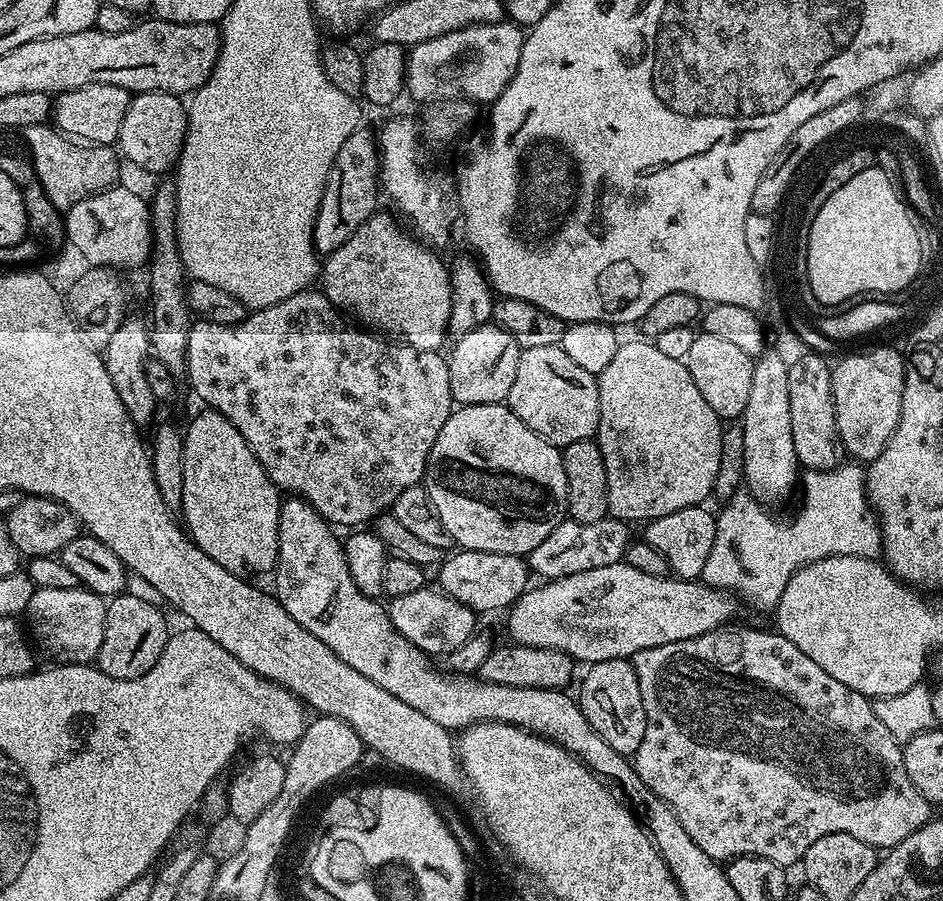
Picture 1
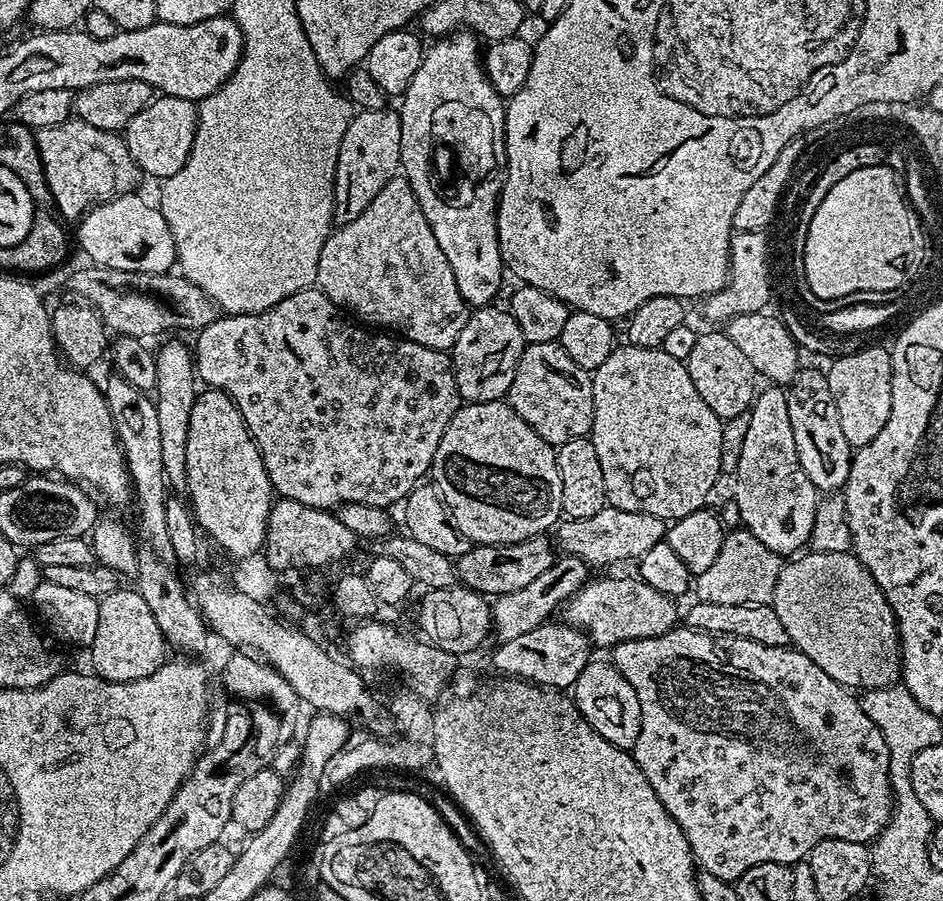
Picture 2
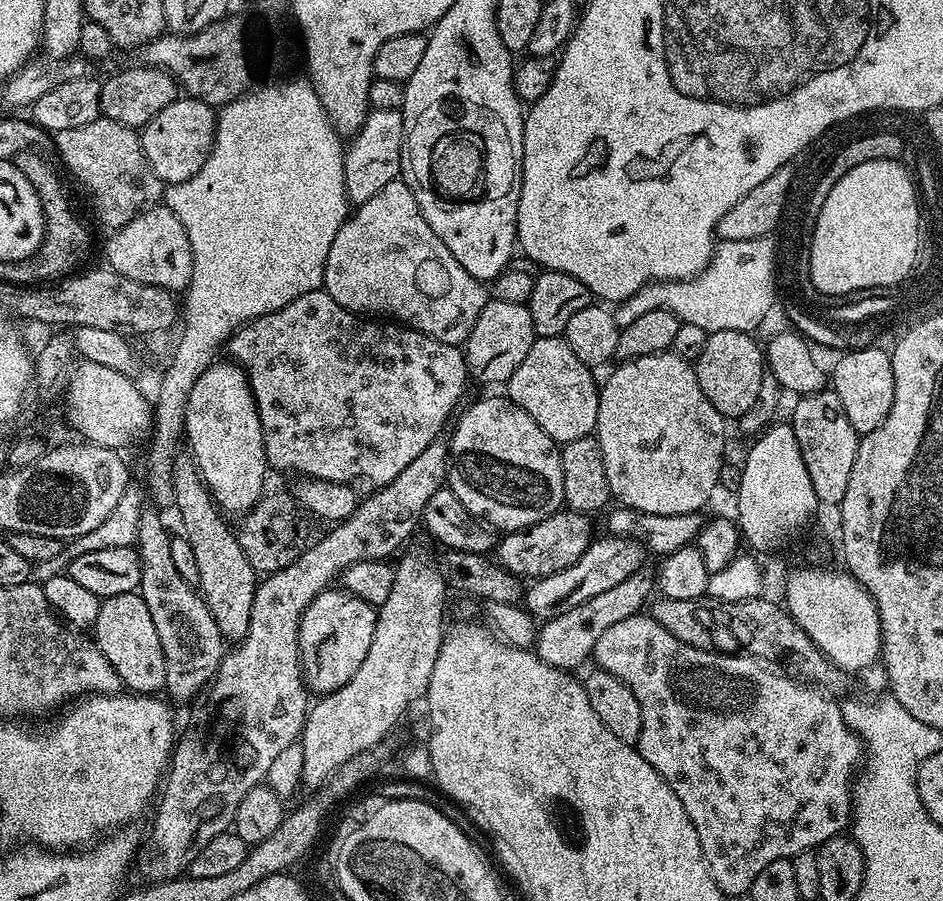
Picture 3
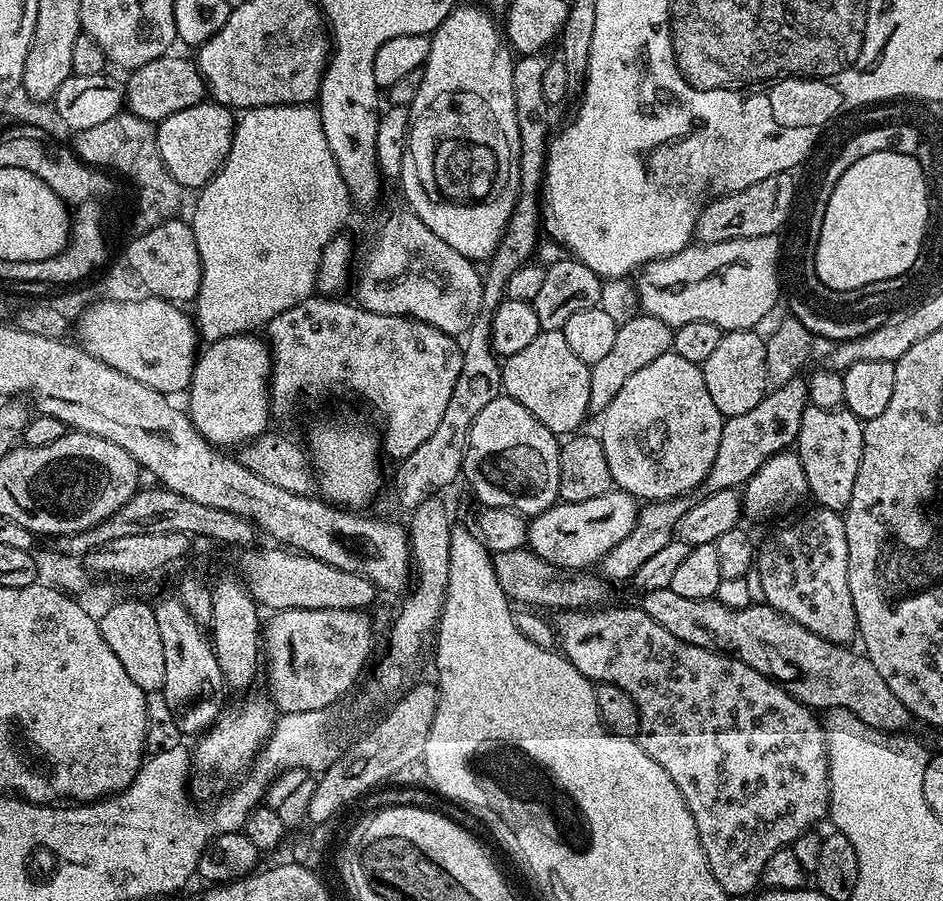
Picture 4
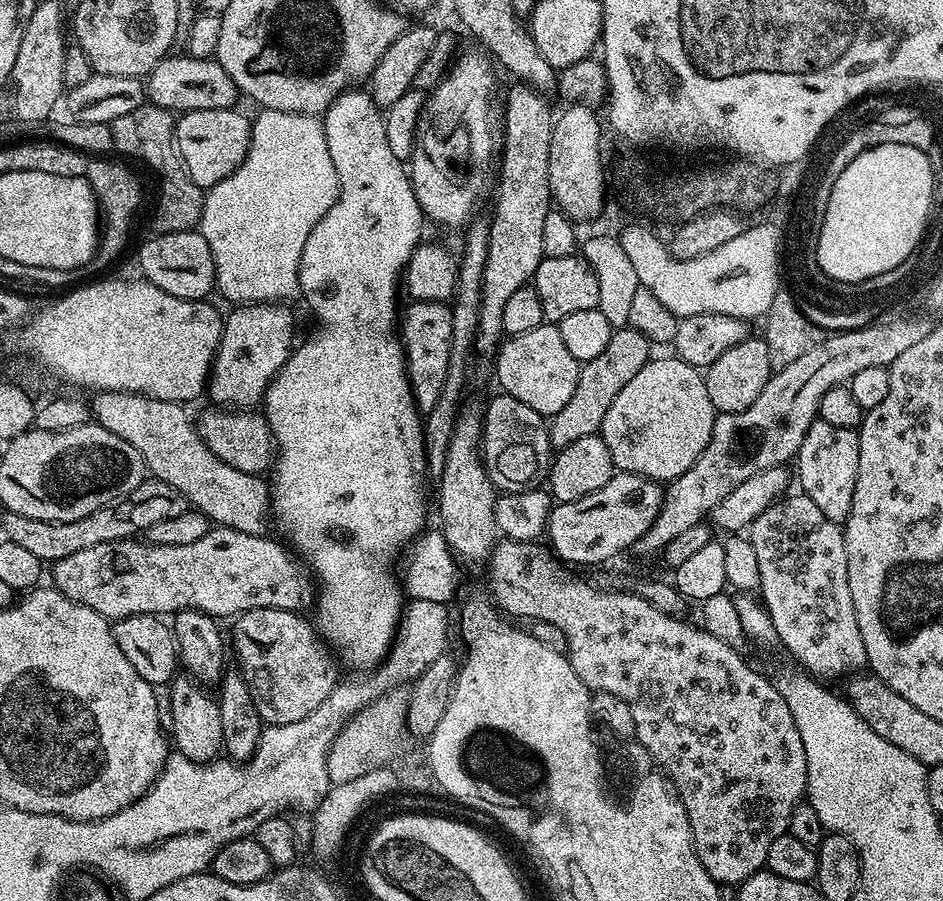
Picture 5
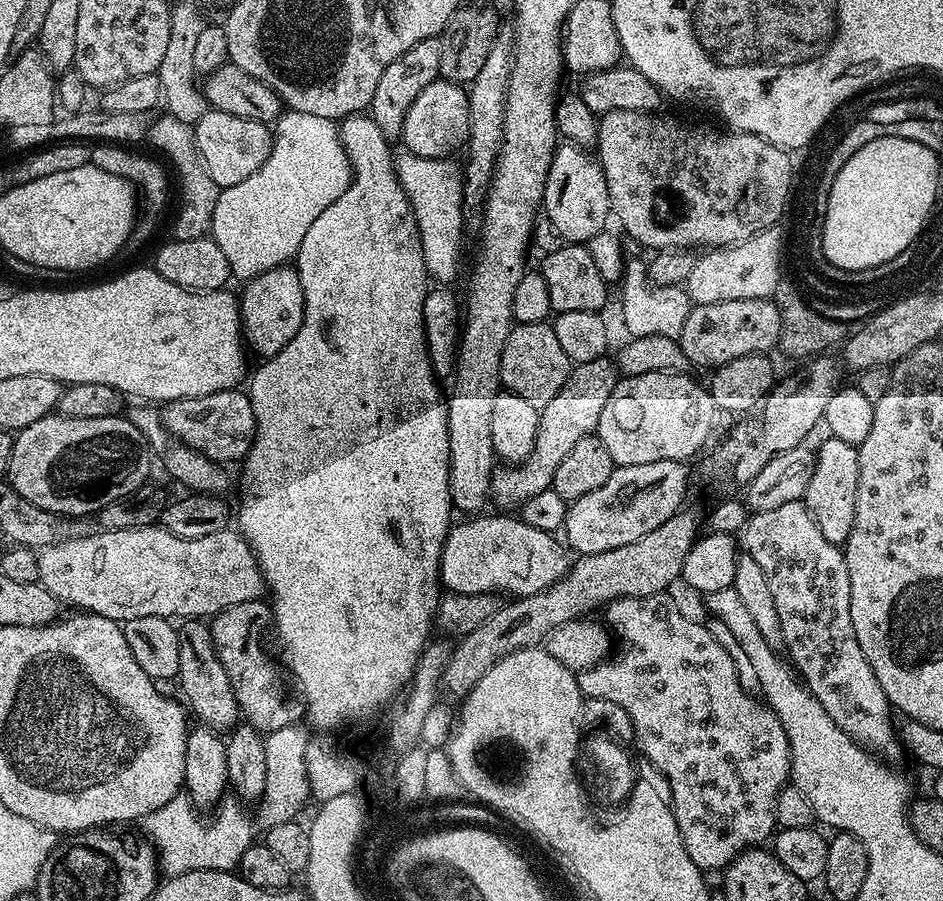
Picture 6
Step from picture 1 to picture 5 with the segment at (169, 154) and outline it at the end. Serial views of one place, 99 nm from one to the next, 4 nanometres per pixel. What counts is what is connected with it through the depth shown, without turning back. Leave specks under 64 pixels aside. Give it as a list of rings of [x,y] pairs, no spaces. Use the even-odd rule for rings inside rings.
[[[235,107],[218,110],[190,110],[176,121],[176,149],[190,178],[205,190],[222,182],[242,166],[252,141],[252,120]]]

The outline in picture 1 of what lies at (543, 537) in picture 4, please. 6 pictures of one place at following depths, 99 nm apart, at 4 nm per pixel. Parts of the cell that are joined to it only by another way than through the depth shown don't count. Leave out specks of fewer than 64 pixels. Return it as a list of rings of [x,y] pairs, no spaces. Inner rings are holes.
[[[456,550],[452,557],[439,565],[439,591],[462,602],[477,614],[507,610],[519,600],[530,580],[530,569],[525,557],[514,554],[490,554],[482,550]]]

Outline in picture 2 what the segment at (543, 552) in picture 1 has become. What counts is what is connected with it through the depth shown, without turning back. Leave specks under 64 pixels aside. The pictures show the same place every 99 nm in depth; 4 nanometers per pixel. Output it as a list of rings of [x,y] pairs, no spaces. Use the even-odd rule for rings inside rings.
[[[605,506],[590,518],[561,519],[555,525],[555,532],[554,540],[561,553],[582,558],[582,562],[589,566],[620,564],[623,560],[639,561],[646,550],[665,543],[666,521],[654,518],[654,514],[642,514],[638,510],[618,510]]]

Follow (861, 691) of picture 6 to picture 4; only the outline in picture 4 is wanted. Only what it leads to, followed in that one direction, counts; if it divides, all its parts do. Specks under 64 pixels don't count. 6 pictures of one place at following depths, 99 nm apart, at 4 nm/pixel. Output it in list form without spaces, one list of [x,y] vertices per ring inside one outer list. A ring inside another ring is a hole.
[[[829,508],[813,509],[765,538],[756,553],[754,571],[762,578],[765,604],[830,643],[848,646],[858,633],[850,598],[844,517]]]

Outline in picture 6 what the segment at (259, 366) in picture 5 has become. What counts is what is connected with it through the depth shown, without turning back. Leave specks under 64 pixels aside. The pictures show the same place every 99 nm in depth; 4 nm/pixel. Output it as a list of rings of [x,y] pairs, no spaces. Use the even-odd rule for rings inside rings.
[[[281,266],[274,270],[266,270],[243,285],[244,293],[239,293],[240,326],[242,339],[249,349],[252,348],[267,358],[278,354],[298,334],[298,326],[302,326],[304,317],[304,295],[302,282],[295,267]]]

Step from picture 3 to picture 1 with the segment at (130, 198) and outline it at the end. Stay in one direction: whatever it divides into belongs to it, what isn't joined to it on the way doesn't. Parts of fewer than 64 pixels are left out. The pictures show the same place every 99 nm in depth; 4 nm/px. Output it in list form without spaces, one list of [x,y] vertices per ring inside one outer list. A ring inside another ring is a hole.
[[[48,122],[26,126],[22,129],[22,136],[22,144],[31,156],[38,182],[42,184],[42,190],[46,190],[46,198],[50,198],[50,202],[54,202],[58,209],[73,208],[80,200],[95,192],[105,191],[117,183],[118,156],[109,145],[77,142]]]

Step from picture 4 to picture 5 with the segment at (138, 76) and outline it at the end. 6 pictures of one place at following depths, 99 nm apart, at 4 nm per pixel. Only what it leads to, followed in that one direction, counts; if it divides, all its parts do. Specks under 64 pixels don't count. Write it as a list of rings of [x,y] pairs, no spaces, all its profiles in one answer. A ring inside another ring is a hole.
[[[169,54],[159,60],[154,70],[146,77],[146,96],[151,103],[167,108],[173,114],[183,114],[190,110],[218,110],[231,108],[237,102],[236,84],[222,70],[216,59],[194,58],[187,54]]]

